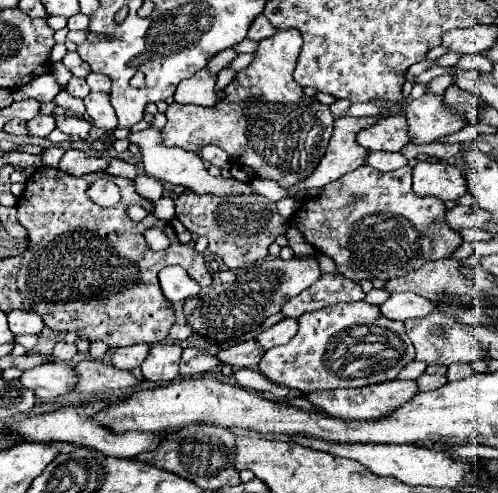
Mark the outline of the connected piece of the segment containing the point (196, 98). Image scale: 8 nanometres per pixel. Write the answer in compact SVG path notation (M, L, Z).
M208 70L196 72L192 78L182 80L178 86L178 92L174 94L174 102L178 104L198 104L198 106L216 106L224 92L216 90L216 74L210 74Z

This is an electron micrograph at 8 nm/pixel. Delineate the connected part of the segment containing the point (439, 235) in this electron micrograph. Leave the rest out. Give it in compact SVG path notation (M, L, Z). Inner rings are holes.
M362 166L342 176L342 180L324 186L318 198L304 202L292 216L292 226L296 226L306 242L320 254L336 262L338 274L360 282L406 276L426 262L452 256L464 240L458 230L446 224L444 216L446 204L442 200L414 196L410 166L394 172L378 172L370 166ZM342 210L348 210L344 212L346 218L340 214Z

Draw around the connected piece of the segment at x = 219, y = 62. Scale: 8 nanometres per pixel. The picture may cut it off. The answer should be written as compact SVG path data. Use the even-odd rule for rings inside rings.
M230 48L230 50L224 50L224 52L218 52L218 54L208 62L206 68L208 68L210 72L220 72L220 70L226 68L236 56L238 56L238 52L232 50L232 48Z

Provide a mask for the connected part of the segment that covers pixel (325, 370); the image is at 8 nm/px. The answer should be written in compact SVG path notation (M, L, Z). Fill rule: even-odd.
M354 302L354 304L336 304L334 308L322 308L318 312L310 312L306 316L298 318L300 330L298 336L294 336L288 344L276 346L272 350L266 350L266 354L260 360L258 372L264 374L268 380L282 384L286 388L296 388L300 392L314 392L314 390L336 390L336 388L362 388L370 384L380 384L394 380L398 372L414 360L412 350L390 350L380 352L378 364L372 364L366 360L366 364L342 364L332 362L326 354L332 344L332 338L340 334L342 330L348 330L352 326L376 326L382 330L390 330L398 334L400 338L406 338L404 322L394 322L382 316L380 306L368 304L368 302Z

